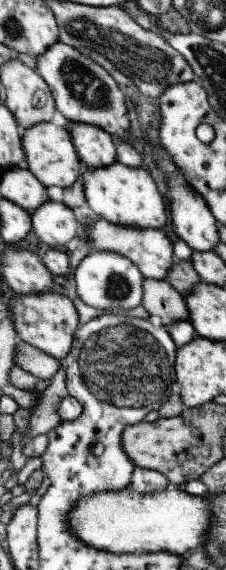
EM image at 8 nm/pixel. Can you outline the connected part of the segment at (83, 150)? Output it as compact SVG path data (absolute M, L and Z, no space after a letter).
M67 121L65 126L71 136L73 148L82 168L97 169L115 163L115 145L109 133L95 127L93 123L73 123Z

